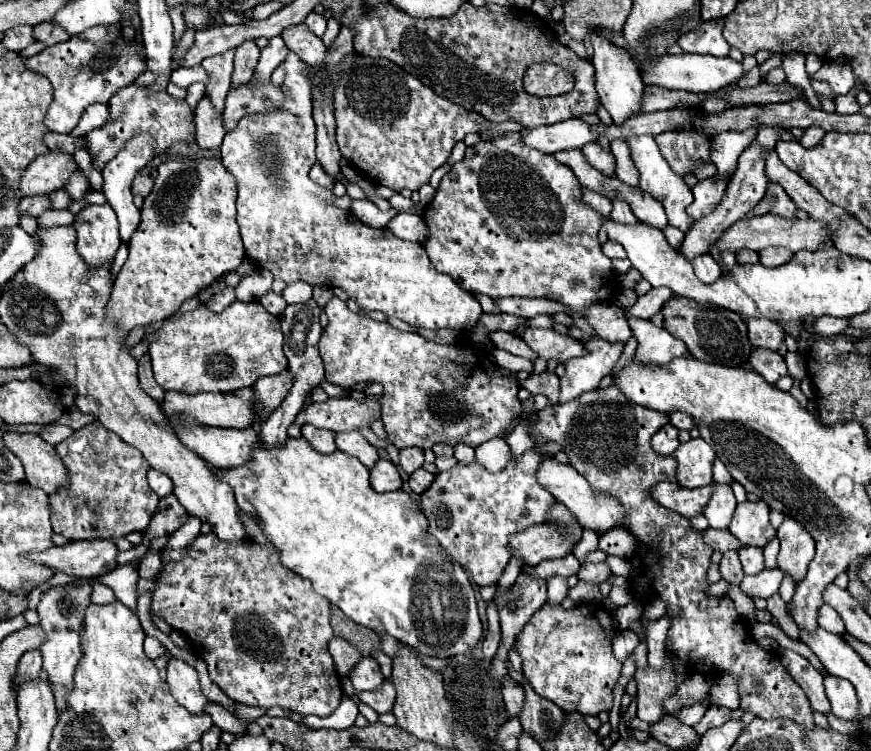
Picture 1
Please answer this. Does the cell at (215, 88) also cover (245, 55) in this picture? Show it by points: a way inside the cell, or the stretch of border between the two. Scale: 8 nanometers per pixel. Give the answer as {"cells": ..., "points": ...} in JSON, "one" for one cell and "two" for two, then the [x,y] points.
{"cells":"two","points":[[231,86],[231,76],[233,73],[235,50]]}

